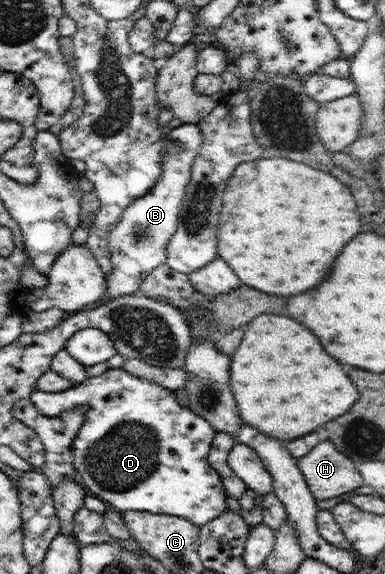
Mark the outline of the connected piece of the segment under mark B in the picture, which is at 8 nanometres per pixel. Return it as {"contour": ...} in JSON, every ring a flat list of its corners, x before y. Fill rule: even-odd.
{"contour":[[182,122,169,132,165,152,161,156,163,157,161,178,157,180,153,188,149,189,149,193,137,198,123,210,117,226,108,236,113,269,111,273,105,275,106,292,102,297,103,301,139,292,139,285,145,275,159,264,166,262,167,245,179,225,179,205,185,197,185,189,191,178,193,160,202,142,203,132,197,123]]}

